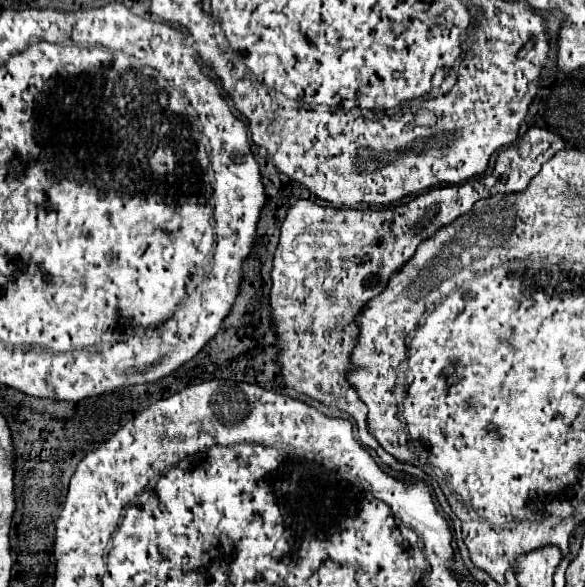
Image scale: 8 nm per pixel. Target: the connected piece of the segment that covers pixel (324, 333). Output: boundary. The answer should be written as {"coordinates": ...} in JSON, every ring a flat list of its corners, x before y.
{"coordinates":[[531,127,515,145,499,153,495,171,489,179,475,179,459,187,449,185,431,189,417,195,409,203,377,211,321,207,309,199,301,199,289,209,281,227,281,241,271,273,271,309,275,333,283,347,279,363,285,385,311,397,313,401,323,403,325,407,337,407,339,411,353,417,361,431,361,443,377,451,385,465,389,465,393,471,403,471,419,481,433,485,437,493,439,489,433,477,425,475,413,465,397,463,397,459,383,451,381,445,377,445,377,439,373,439,373,435,367,431,365,403,361,399,357,401,357,393,345,381,345,373,351,369,349,355,353,343,357,341,355,315,371,297,379,295,387,287,393,269,401,269,413,257,421,241,433,237,441,225,447,225,459,215,467,213,479,199,491,197,495,193,523,191,527,183,539,173,541,165,563,147,565,145,559,135,549,133,547,129]]}

